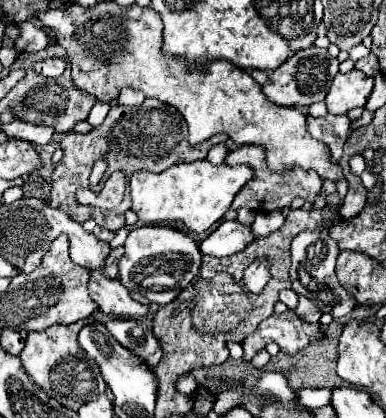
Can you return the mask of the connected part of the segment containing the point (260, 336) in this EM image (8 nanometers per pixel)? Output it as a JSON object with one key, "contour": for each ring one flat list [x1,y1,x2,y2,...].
{"contour":[[295,311,273,313,265,321,261,321,259,327,249,337,245,337,243,359,251,361,255,357,255,353,261,351,269,341,275,341,283,353,295,355,305,345,309,345,311,341,321,337,319,327,321,327,319,323,315,323,315,325,305,323,303,319,297,317]]}

